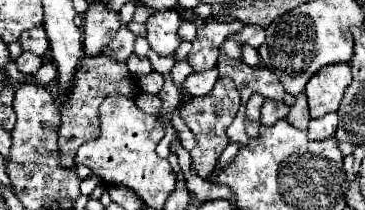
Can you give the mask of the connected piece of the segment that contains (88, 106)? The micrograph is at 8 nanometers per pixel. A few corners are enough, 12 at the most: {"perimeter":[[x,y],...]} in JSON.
{"perimeter":[[83,57],[61,109],[59,157],[99,137],[99,105],[109,93],[141,95],[127,65]]}

